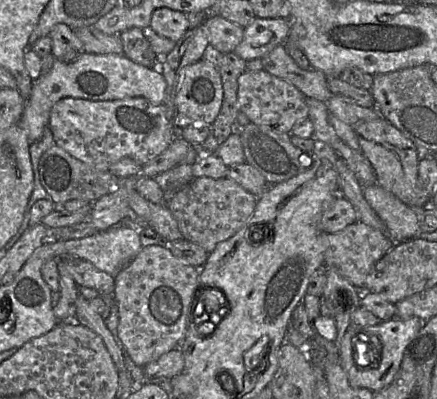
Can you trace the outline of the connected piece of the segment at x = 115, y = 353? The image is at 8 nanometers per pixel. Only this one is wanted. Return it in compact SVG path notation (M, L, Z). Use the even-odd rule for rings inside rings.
M78 294L76 300L75 317L81 326L86 327L96 333L103 341L106 349L118 371L125 369L124 357L121 349L107 328L102 317L93 310L88 299Z

